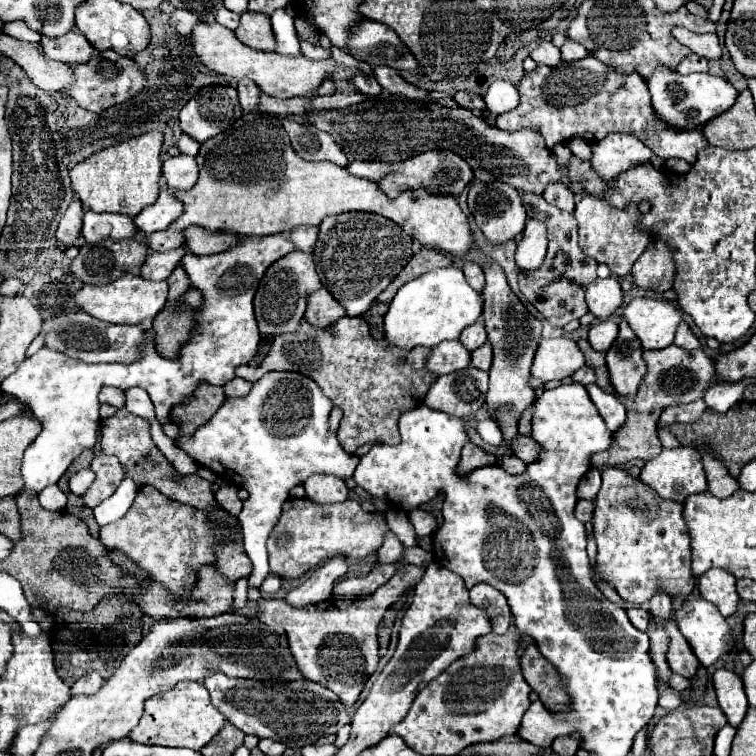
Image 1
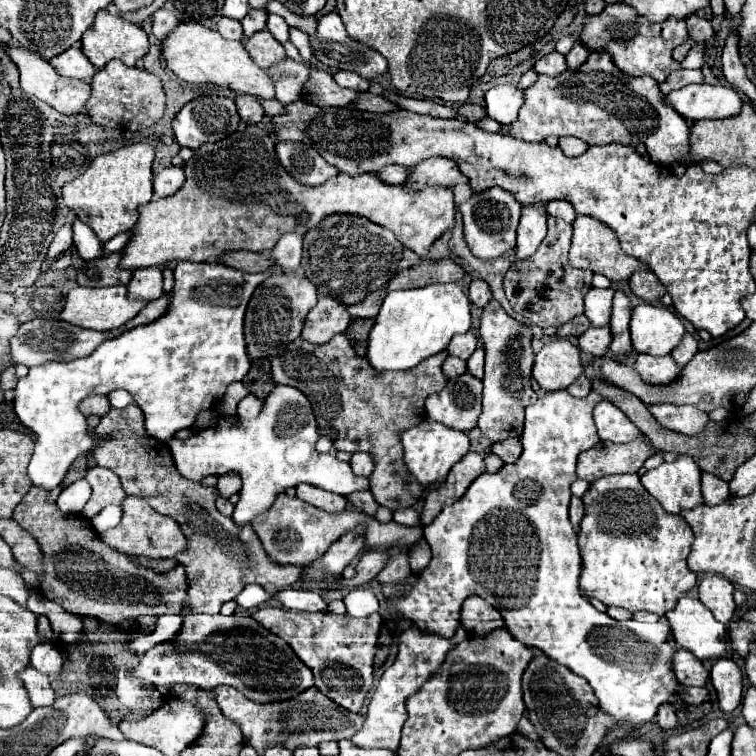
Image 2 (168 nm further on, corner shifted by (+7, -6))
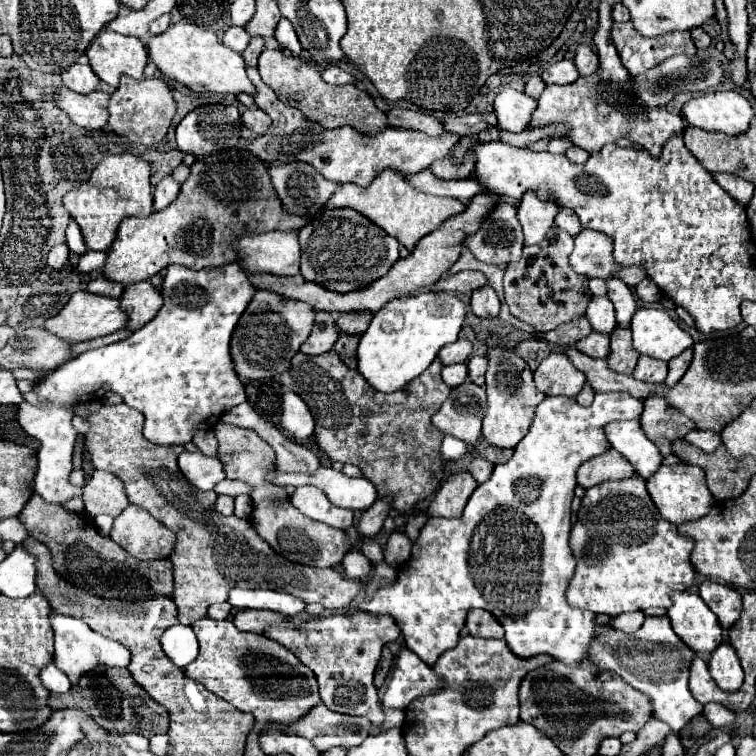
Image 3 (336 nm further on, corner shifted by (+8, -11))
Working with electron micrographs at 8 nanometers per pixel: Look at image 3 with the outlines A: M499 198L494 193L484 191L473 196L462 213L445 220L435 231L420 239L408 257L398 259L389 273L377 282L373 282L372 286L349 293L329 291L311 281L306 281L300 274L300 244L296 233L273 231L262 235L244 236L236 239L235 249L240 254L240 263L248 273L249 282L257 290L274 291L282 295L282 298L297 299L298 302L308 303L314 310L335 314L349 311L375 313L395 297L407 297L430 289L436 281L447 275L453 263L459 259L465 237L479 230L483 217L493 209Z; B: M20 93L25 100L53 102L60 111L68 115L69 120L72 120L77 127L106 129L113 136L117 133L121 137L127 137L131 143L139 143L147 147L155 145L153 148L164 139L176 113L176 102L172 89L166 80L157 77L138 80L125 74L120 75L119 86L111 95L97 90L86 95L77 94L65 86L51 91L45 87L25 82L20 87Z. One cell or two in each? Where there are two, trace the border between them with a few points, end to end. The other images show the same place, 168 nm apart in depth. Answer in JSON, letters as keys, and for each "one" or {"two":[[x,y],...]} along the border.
{"A":{"two":[[248,273],[264,271],[281,275],[299,274]]},"B":{"two":[[110,95],[106,104],[107,119],[105,128]]}}

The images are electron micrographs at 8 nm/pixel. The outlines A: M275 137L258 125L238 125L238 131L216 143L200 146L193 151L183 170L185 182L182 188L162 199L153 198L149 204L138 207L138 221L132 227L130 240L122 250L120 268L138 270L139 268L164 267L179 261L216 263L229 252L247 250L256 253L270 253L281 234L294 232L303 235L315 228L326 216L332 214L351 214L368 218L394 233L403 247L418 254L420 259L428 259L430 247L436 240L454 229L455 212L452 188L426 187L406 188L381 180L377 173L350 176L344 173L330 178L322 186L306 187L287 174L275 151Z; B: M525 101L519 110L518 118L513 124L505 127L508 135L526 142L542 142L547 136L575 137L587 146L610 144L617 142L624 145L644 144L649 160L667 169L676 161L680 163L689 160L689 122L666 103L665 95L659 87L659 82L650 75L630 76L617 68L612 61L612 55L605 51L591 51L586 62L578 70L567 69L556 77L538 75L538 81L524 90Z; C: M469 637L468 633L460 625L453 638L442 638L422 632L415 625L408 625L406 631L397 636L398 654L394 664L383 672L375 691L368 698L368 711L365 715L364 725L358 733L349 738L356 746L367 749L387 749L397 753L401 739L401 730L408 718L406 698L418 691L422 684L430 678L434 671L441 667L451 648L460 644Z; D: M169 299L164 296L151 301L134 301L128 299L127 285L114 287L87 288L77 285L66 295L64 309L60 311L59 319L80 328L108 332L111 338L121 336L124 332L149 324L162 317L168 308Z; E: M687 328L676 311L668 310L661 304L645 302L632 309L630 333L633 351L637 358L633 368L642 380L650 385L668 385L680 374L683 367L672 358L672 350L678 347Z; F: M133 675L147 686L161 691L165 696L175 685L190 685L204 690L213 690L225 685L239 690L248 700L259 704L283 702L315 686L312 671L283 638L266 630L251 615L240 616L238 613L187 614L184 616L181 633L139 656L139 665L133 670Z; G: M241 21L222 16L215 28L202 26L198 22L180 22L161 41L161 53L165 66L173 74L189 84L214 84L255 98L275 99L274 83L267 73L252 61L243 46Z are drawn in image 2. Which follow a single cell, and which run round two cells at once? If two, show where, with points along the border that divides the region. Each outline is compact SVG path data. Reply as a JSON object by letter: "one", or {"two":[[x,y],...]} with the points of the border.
{"A":"one","B":"one","C":"one","D":{"two":[[147,303],[129,320],[107,331]]},"E":{"two":[[637,353],[654,355],[670,355]]},"F":"one","G":{"two":[[214,28],[224,37],[240,41]]}}

